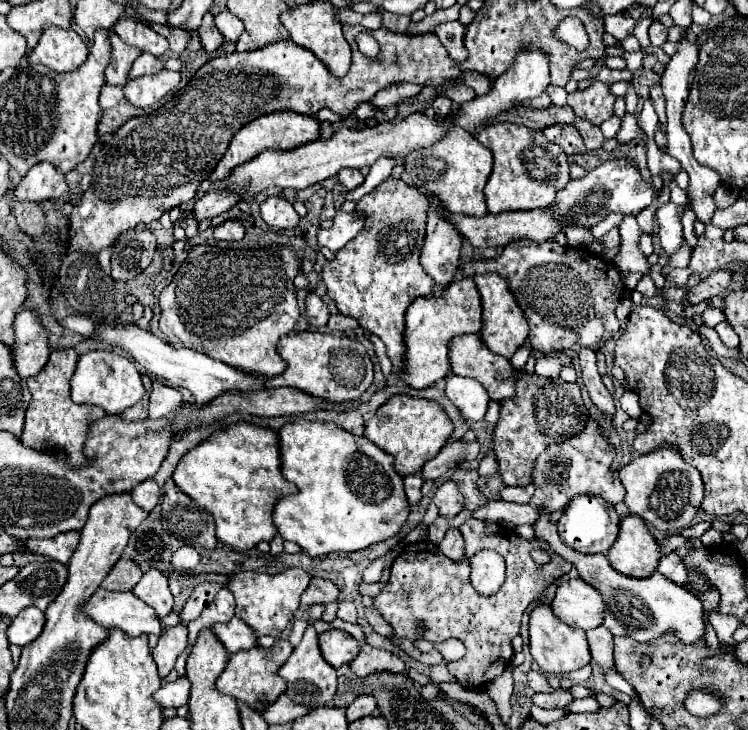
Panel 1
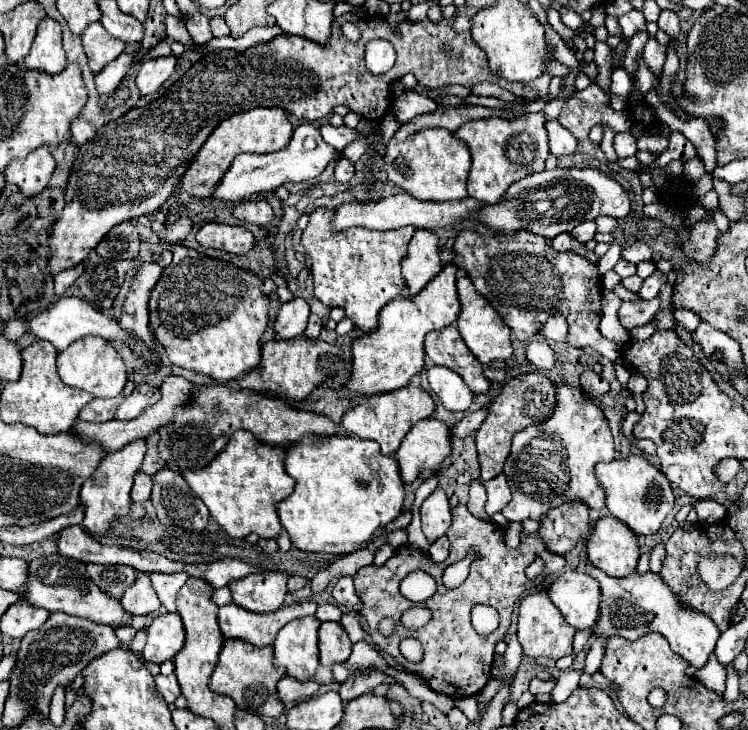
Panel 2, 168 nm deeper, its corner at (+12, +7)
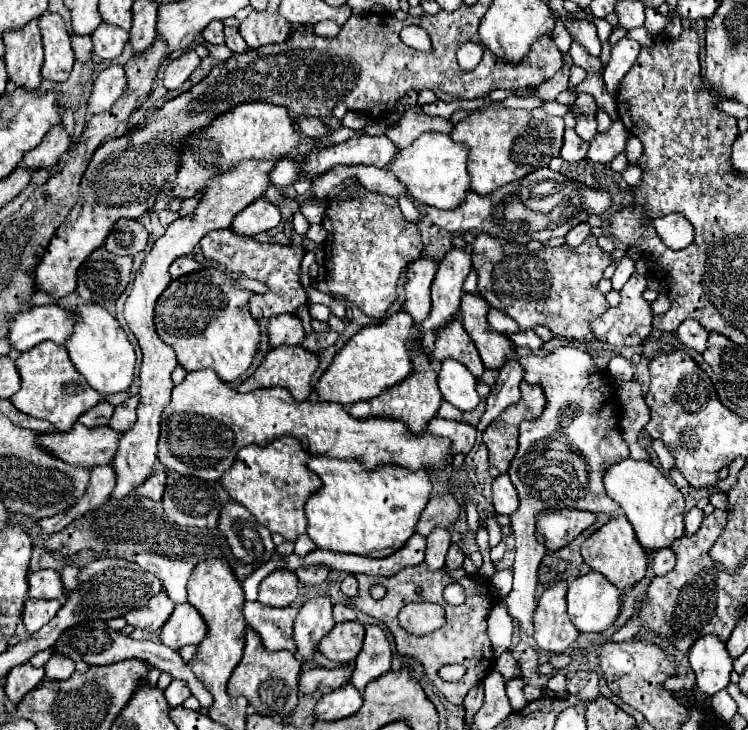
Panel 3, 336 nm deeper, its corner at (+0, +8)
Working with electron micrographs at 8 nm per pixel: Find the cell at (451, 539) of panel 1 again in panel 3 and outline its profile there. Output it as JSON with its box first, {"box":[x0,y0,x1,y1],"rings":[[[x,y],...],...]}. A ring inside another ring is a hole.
{"box":[446,544,464,570],"rings":[[[452,544],[450,548],[448,548],[448,554],[446,554],[446,568],[448,570],[456,570],[456,568],[462,568],[462,562],[464,562],[464,554],[462,554],[462,550],[460,550],[460,546],[458,544]]]}

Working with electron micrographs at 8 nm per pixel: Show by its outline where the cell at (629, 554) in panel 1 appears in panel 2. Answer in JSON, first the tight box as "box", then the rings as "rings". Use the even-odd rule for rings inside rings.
{"box":[588,515,640,577],"rings":[[[612,515],[602,517],[594,523],[592,535],[588,537],[588,561],[602,569],[604,573],[612,577],[626,577],[636,571],[636,563],[640,557],[640,545],[638,537],[624,525],[624,521],[616,521]]]}

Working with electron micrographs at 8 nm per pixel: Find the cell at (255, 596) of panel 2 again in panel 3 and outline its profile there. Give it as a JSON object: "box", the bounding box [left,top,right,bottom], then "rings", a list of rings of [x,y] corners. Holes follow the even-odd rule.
{"box":[258,570,298,606],"rings":[[[276,570],[260,582],[258,602],[266,606],[290,606],[298,596],[298,578],[290,570]]]}

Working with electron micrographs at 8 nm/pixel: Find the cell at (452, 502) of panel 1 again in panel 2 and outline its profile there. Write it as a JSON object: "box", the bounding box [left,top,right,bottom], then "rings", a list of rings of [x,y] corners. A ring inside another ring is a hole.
{"box":[420,487,452,543],"rings":[[[440,487],[434,489],[434,493],[422,503],[420,513],[422,513],[422,531],[430,543],[446,535],[452,517],[450,517],[448,495]]]}

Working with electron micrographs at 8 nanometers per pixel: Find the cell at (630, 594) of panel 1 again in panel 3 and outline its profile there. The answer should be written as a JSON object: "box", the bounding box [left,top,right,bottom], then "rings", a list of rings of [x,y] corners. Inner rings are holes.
{"box":[688,634,732,694],"rings":[[[714,634],[698,640],[688,654],[690,668],[696,674],[696,686],[706,694],[724,690],[730,682],[732,660],[726,652],[726,644],[716,640]]]}

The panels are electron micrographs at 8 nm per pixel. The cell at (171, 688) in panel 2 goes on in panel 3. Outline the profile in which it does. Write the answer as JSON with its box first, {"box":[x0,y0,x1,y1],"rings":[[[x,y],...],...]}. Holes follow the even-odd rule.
{"box":[164,680,190,708],"rings":[[[172,680],[170,686],[166,688],[164,696],[166,696],[166,702],[168,702],[172,708],[176,708],[176,706],[180,706],[180,704],[190,696],[190,690],[188,690],[188,686],[186,686],[184,682]]]}

